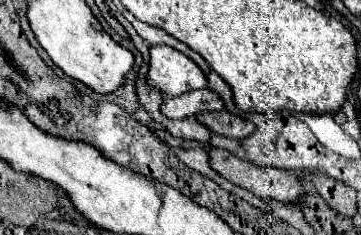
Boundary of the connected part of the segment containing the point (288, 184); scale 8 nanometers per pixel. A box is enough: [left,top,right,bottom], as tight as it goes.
[209,147,305,203]

